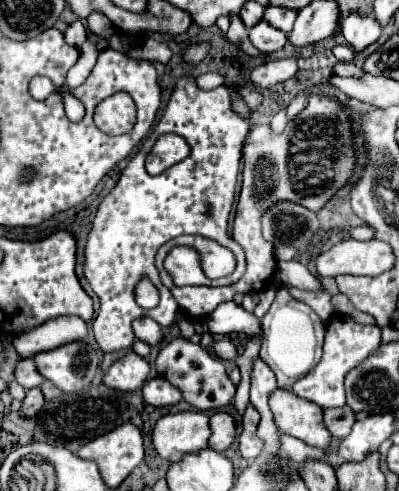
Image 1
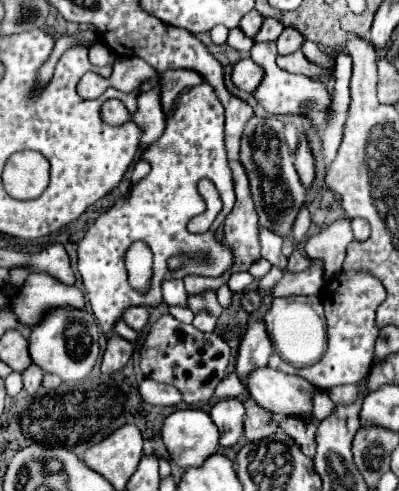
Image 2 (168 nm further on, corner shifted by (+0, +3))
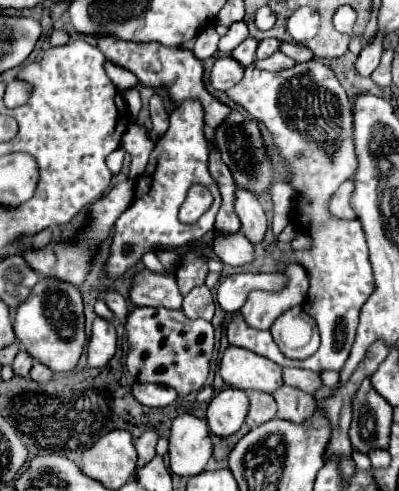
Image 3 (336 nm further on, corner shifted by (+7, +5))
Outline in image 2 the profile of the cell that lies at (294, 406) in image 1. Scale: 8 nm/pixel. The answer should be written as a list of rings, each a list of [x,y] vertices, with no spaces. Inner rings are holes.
[[[270,366],[254,370],[242,380],[250,396],[276,416],[312,418],[312,384],[300,376],[288,376]]]

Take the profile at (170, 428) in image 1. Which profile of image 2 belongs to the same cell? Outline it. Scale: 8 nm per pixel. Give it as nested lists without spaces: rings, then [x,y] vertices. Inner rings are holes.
[[[196,408],[176,410],[164,420],[160,432],[162,432],[162,442],[164,442],[170,458],[180,468],[200,466],[208,456],[218,452],[218,428],[212,422],[210,414],[206,414],[204,410],[196,410]]]

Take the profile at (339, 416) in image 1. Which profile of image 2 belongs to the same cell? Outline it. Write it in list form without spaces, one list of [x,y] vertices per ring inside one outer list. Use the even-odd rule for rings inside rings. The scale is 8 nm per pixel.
[[[316,390],[316,394],[314,394],[314,418],[316,420],[328,418],[332,414],[332,408],[336,408],[336,406],[330,400],[330,396],[322,390]]]

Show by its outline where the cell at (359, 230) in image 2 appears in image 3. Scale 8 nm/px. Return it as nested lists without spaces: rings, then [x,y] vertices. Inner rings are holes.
[[[317,58],[295,64],[289,72],[263,72],[249,66],[243,80],[227,90],[227,96],[237,106],[245,108],[255,120],[265,124],[273,136],[273,146],[283,166],[289,170],[287,182],[297,192],[291,224],[309,234],[311,248],[287,252],[283,264],[299,264],[309,276],[309,294],[303,302],[303,310],[317,322],[321,346],[305,360],[285,358],[273,342],[271,332],[253,330],[239,312],[227,320],[227,340],[233,346],[241,346],[269,358],[279,366],[305,368],[313,372],[339,372],[347,362],[355,340],[359,310],[373,292],[373,272],[359,218],[341,220],[329,212],[331,196],[345,180],[353,178],[357,170],[357,154],[353,150],[353,102],[335,72]]]

